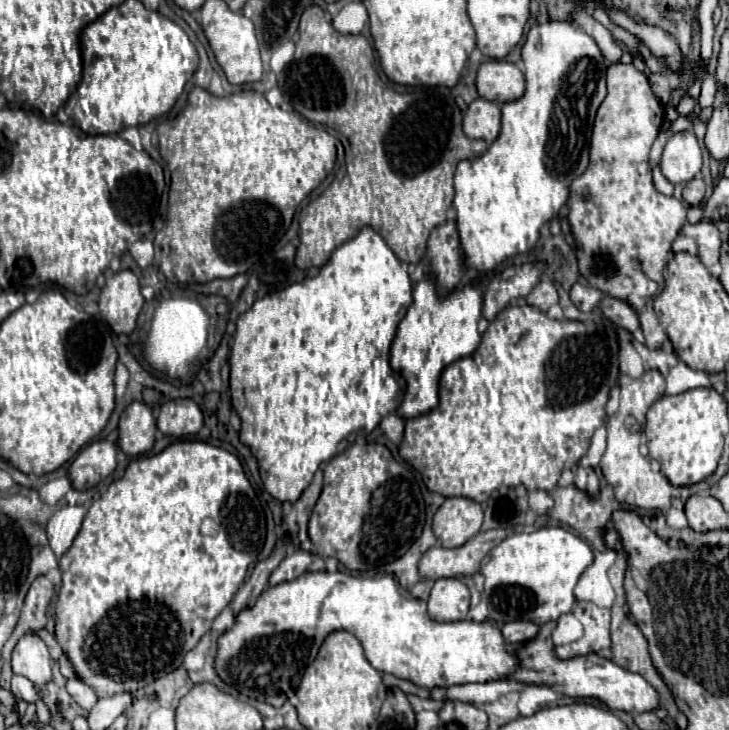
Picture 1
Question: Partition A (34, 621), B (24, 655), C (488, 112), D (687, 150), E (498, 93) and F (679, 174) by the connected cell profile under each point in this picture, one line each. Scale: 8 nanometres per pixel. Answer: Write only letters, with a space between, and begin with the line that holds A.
A
B
C
D F
E

